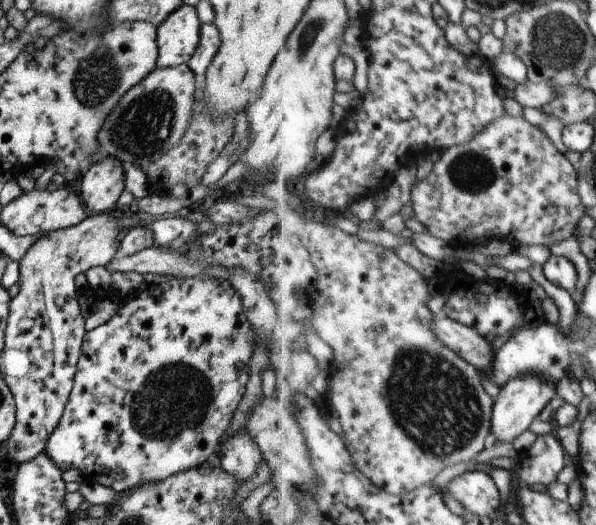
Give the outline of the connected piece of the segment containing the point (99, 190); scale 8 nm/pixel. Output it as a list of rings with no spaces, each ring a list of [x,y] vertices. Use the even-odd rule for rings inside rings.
[[[107,155],[80,176],[79,197],[89,214],[107,213],[124,189],[122,164]]]

